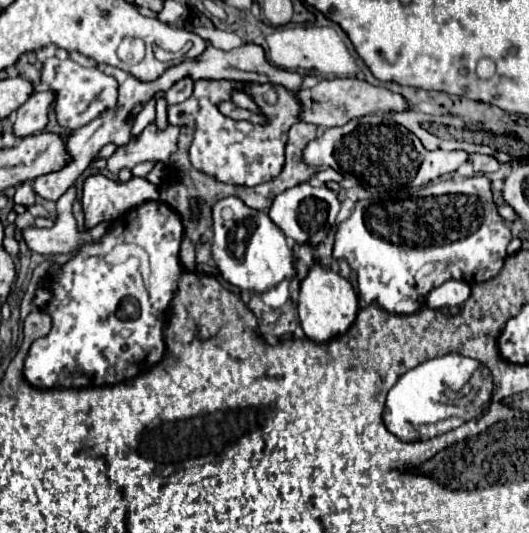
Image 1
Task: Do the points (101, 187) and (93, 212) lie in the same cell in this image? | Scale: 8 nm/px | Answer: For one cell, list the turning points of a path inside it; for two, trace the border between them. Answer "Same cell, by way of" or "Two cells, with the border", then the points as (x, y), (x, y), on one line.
Same cell, by way of (96, 199)

